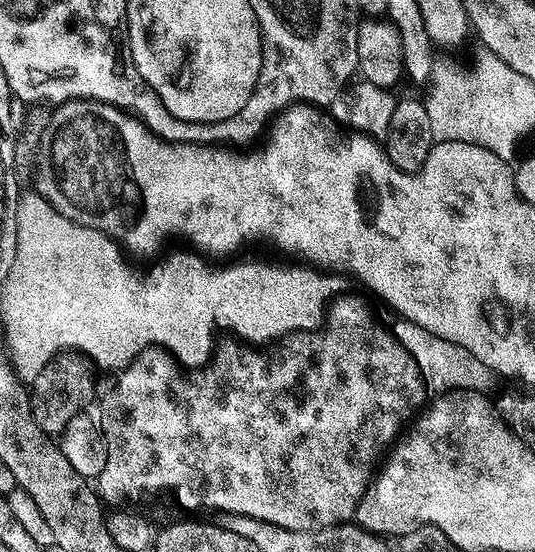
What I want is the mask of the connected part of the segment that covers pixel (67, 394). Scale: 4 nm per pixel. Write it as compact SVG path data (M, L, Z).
M63 351L54 355L34 379L30 387L33 419L51 437L59 436L72 417L85 412L96 395L98 368L87 355L78 351Z

